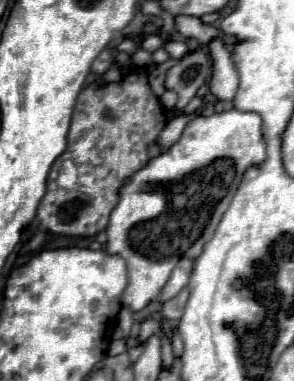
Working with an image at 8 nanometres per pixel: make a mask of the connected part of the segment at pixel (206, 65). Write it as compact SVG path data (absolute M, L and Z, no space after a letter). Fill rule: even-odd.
M199 47L179 59L177 65L167 71L165 87L177 91L179 95L175 111L183 111L185 105L195 97L197 89L205 83L211 67L213 61L209 61L209 51L205 47Z

